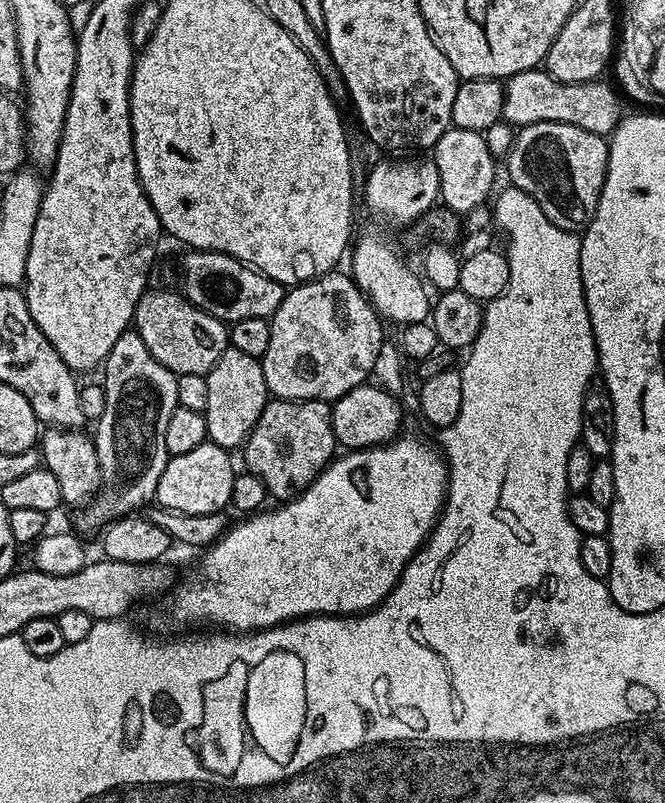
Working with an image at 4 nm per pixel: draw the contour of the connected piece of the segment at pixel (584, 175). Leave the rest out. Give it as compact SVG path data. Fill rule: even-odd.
M538 122L515 133L516 141L508 152L508 176L511 187L526 190L538 206L554 222L554 226L562 226L562 230L583 233L589 222L596 216L598 202L602 194L602 186L608 173L608 140L598 134L590 134L590 130L582 130L578 126L570 126L562 122Z

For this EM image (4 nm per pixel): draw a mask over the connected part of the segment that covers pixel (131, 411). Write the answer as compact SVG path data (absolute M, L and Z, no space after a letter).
M134 330L124 332L118 342L114 342L102 365L103 372L106 410L102 410L102 418L94 424L102 487L86 508L89 522L99 526L107 526L133 510L143 509L140 507L155 497L158 478L162 478L169 457L166 425L178 406L176 373L166 370L166 366L146 350L146 342L142 342Z

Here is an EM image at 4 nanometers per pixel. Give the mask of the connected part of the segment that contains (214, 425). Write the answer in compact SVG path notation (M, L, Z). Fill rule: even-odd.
M229 346L214 362L207 374L210 395L206 398L206 426L208 440L220 448L239 449L252 428L258 422L264 407L268 405L270 393L266 386L260 360L244 351Z

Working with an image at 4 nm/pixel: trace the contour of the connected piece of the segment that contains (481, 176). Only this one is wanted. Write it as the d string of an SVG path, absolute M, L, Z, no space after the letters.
M451 127L445 130L442 138L438 138L436 147L431 149L430 158L437 164L441 179L439 199L447 211L453 214L466 214L474 210L474 206L489 203L497 184L496 160L492 157L488 138L483 132Z

